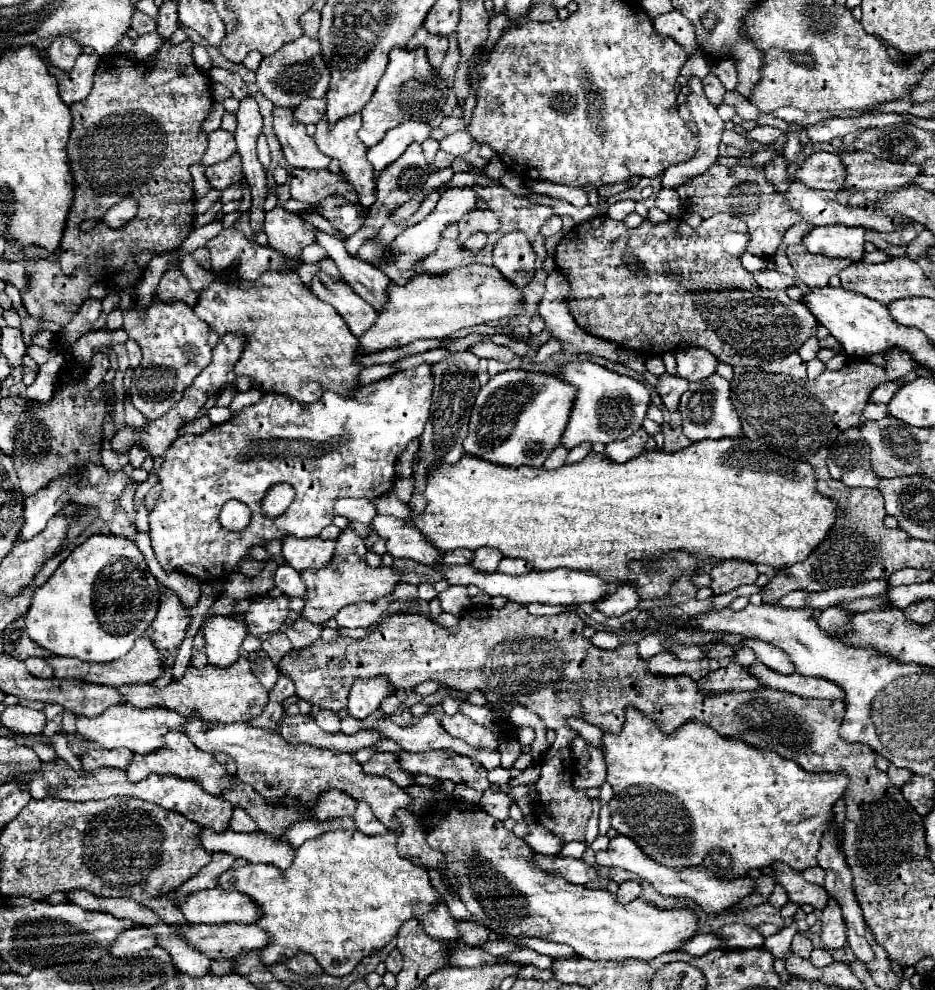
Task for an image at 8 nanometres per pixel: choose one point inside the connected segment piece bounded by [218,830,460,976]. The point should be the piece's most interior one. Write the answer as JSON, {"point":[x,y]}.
{"point":[346,894]}

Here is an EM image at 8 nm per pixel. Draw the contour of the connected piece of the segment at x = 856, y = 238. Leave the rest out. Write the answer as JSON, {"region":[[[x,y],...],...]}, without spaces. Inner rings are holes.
{"region":[[[814,226],[802,236],[802,244],[812,254],[860,260],[864,256],[864,228]]]}

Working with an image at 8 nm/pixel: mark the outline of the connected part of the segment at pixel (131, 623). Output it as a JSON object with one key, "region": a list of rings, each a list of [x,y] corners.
{"region":[[[94,534],[58,566],[46,584],[34,590],[32,606],[26,612],[28,636],[56,656],[68,656],[88,662],[110,662],[122,658],[134,646],[134,640],[146,634],[160,606],[158,582],[150,574],[138,546],[122,536]]]}

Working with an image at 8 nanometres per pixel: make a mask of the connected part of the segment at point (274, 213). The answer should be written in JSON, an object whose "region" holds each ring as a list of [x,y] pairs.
{"region":[[[276,206],[266,212],[266,236],[274,250],[290,258],[298,258],[302,246],[314,242],[314,226],[300,214],[292,214],[282,206]]]}

